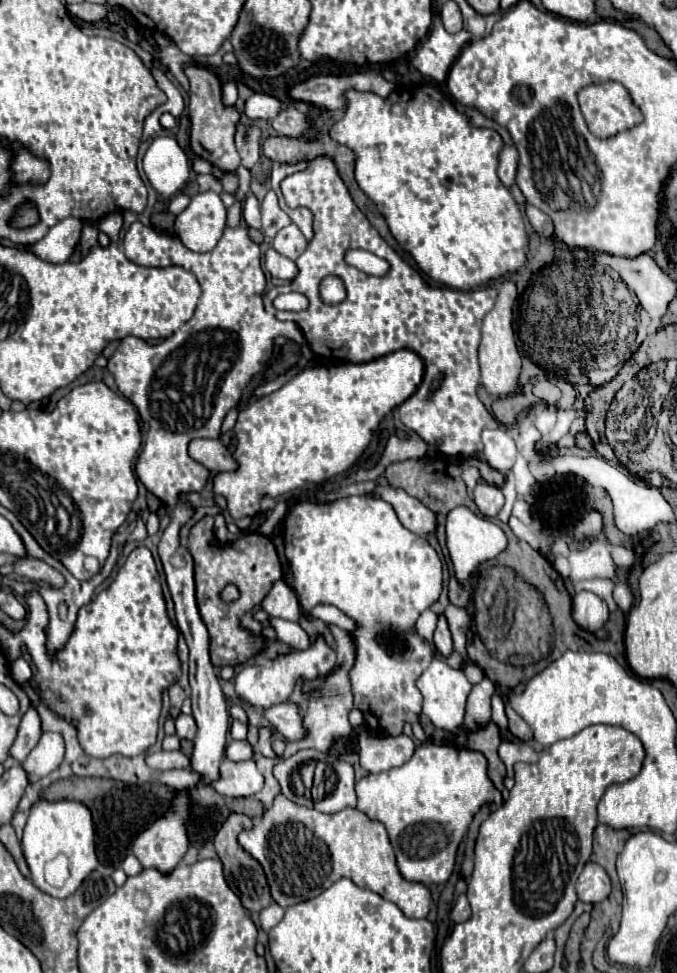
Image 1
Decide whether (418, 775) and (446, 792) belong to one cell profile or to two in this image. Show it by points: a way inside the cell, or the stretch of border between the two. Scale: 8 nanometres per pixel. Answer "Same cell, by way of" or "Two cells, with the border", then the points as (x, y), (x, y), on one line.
Same cell, by way of (440, 787)

